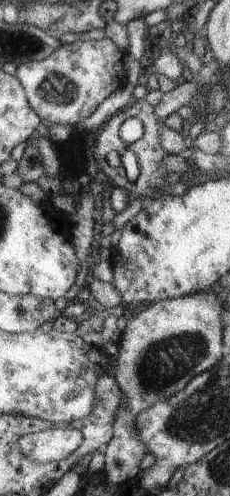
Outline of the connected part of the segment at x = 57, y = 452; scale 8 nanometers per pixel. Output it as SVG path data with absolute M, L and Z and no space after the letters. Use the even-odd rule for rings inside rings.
M50 426L19 439L24 455L37 462L65 460L83 442L83 433L73 426Z

